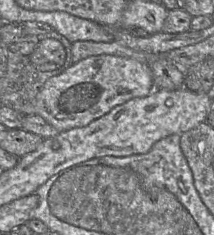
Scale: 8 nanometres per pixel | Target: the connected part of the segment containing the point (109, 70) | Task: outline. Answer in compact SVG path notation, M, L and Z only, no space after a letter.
M97 55L82 59L71 64L63 72L50 77L36 96L35 114L43 117L58 132L66 131L75 127L83 127L92 121L102 117L114 107L121 105L130 99L146 97L155 90L150 66L132 58L116 55Z

